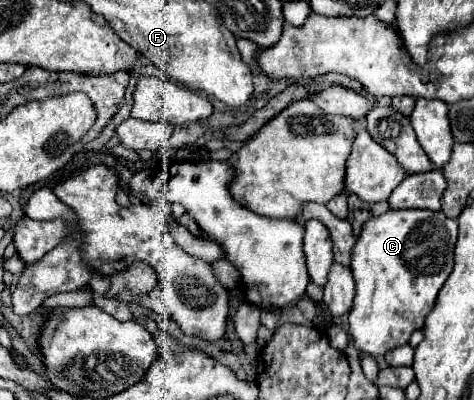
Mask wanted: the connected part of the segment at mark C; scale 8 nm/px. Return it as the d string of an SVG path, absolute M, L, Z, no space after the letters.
M407 209L373 217L365 223L351 259L351 271L355 277L357 293L353 309L349 313L349 333L355 339L355 347L367 355L383 355L389 349L407 345L413 331L423 327L427 313L433 309L435 299L453 269L453 249L457 243L457 221L449 219L443 211Z

